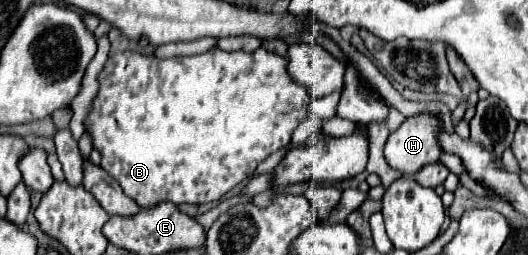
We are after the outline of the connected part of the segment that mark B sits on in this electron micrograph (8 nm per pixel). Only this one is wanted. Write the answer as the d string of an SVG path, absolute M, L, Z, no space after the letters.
M211 48L205 54L197 54L197 56L177 56L177 58L167 58L167 60L159 60L155 56L143 56L137 52L119 52L109 56L103 72L99 74L99 94L93 102L93 110L85 120L85 128L87 132L91 132L93 136L93 146L97 150L101 150L103 158L101 158L101 166L115 176L115 180L123 186L125 194L131 196L139 206L155 206L163 200L171 200L175 204L203 204L203 202L211 202L211 200L219 200L223 194L227 194L233 186L237 186L239 182L243 182L245 178L249 178L255 168L275 150L287 146L291 142L291 134L293 130L309 118L309 102L313 98L307 94L307 90L303 90L303 86L299 86L289 74L287 74L287 60L275 52L267 52L265 48L259 48L255 52L223 52L219 48Z

